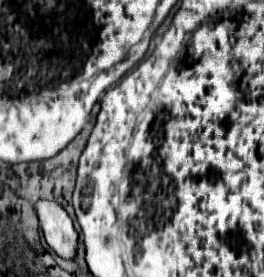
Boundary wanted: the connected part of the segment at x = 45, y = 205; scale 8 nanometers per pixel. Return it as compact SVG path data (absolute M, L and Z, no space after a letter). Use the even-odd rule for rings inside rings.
M37 200L33 204L39 226L43 230L43 236L47 244L61 256L61 258L73 258L75 246L77 246L77 232L73 228L73 220L65 212L61 204L55 200Z

